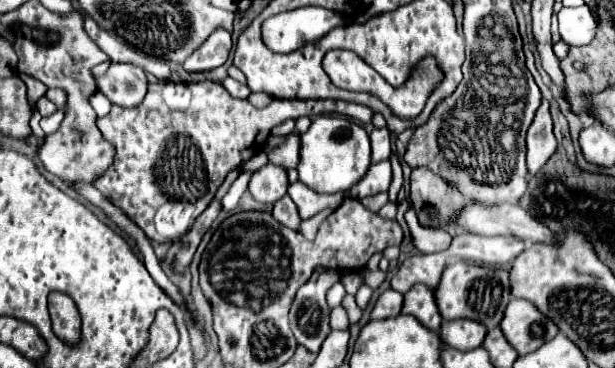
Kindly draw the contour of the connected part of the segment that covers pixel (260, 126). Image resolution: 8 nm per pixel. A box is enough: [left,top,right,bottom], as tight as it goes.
[95,81,373,241]

